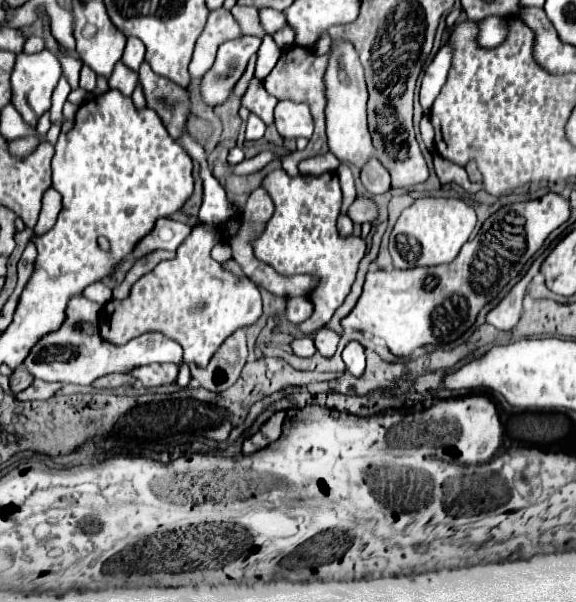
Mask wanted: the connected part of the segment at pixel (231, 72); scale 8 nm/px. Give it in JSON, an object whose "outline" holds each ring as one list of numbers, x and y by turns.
{"outline":[[240,36,234,40,226,40,218,48,214,66,202,76,200,82,200,96,204,104,218,106,226,102,232,88,244,74,250,56,258,52,260,42,262,40,256,36]]}

